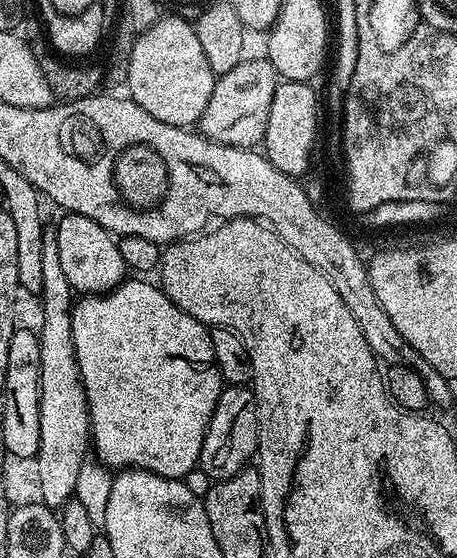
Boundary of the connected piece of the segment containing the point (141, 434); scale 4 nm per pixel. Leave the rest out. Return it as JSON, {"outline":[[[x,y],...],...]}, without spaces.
{"outline":[[[133,276],[116,286],[114,290],[108,290],[106,294],[90,294],[82,297],[72,307],[73,312],[73,339],[75,340],[75,356],[79,364],[79,372],[83,380],[83,388],[89,405],[89,428],[91,431],[91,450],[105,466],[117,466],[113,468],[136,468],[149,470],[152,474],[158,474],[164,478],[184,479],[185,475],[198,469],[203,448],[203,436],[207,432],[207,424],[215,412],[215,404],[219,400],[223,383],[221,373],[215,360],[215,348],[211,348],[210,327],[205,326],[199,320],[187,316],[172,300],[170,300],[160,285],[149,283]]]}

